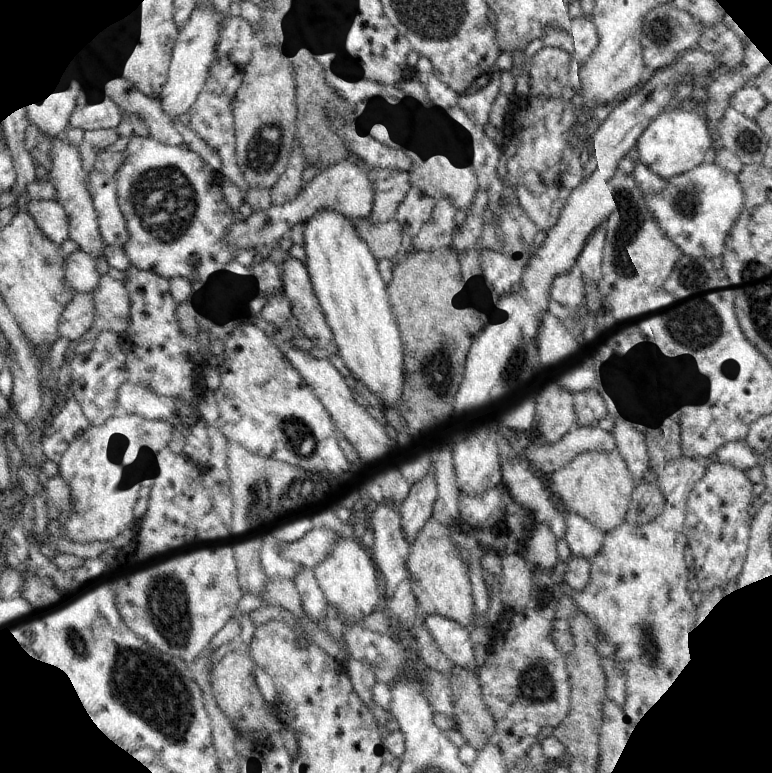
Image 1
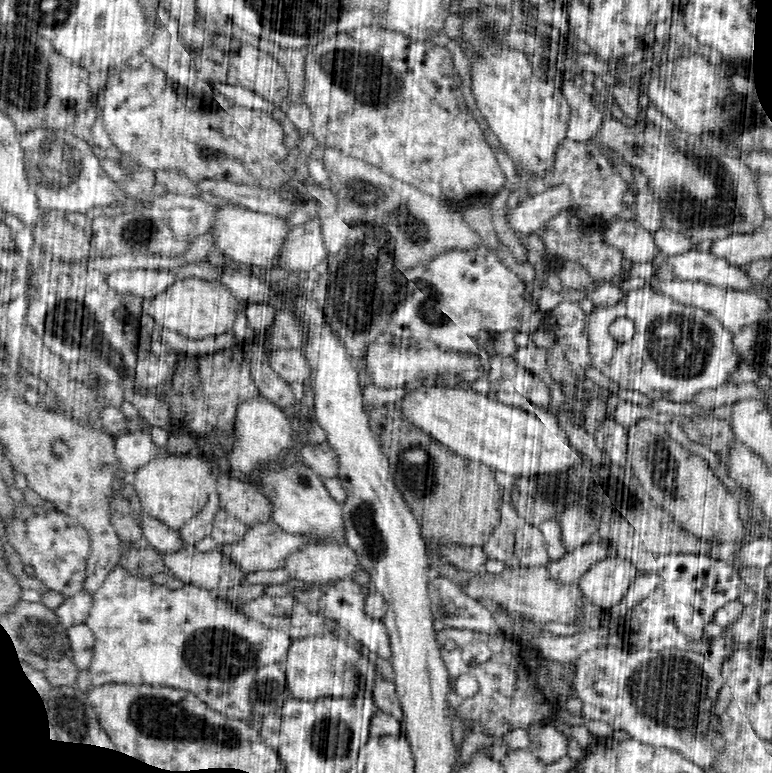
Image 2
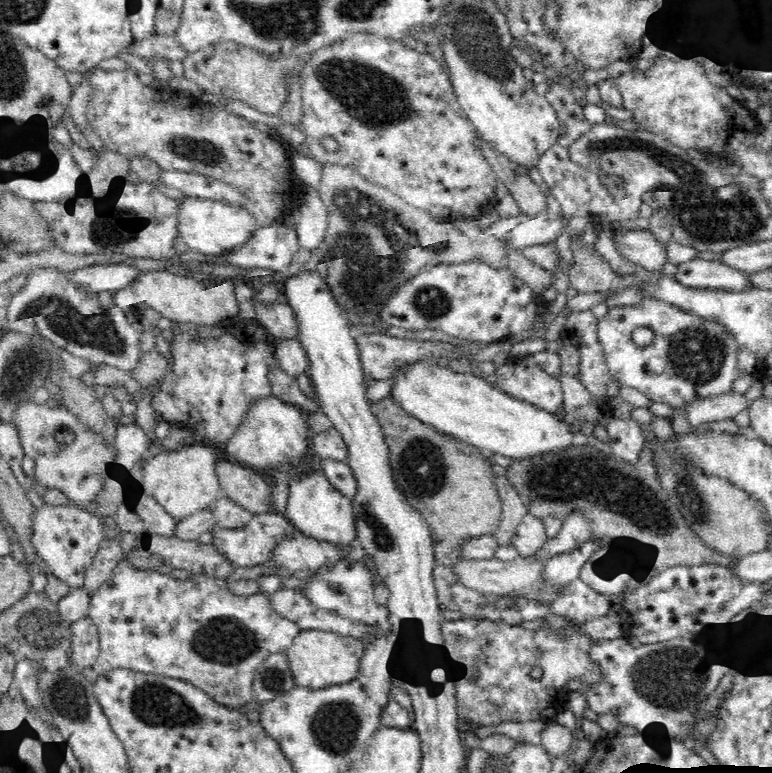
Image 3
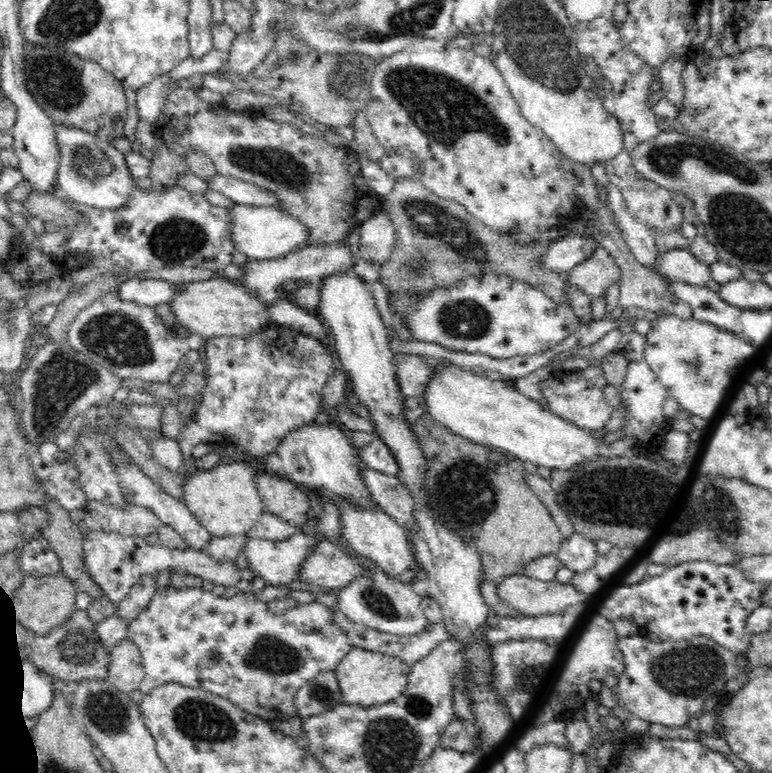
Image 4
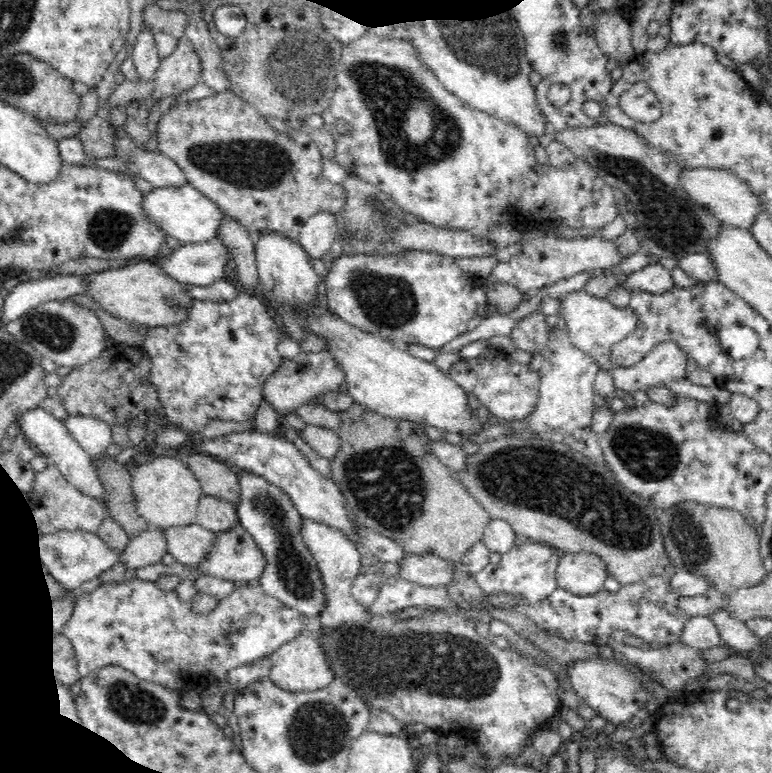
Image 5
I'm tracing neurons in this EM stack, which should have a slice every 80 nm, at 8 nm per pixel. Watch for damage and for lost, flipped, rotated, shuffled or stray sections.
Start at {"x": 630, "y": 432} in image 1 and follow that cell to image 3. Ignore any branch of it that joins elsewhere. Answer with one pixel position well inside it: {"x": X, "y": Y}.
{"x": 158, "y": 523}

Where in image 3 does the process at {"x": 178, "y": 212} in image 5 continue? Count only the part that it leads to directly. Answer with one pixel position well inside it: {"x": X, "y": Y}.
{"x": 210, "y": 227}

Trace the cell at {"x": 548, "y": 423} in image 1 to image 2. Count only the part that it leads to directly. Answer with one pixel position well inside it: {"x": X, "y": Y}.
{"x": 241, "y": 499}

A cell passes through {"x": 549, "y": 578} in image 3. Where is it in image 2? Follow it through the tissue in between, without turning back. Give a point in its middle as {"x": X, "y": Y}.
{"x": 569, "y": 570}

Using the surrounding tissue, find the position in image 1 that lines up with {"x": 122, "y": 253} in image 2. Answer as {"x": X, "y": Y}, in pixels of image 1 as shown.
{"x": 455, "y": 685}

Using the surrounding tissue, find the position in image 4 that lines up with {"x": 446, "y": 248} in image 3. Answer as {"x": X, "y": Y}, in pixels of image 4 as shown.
{"x": 492, "y": 264}

